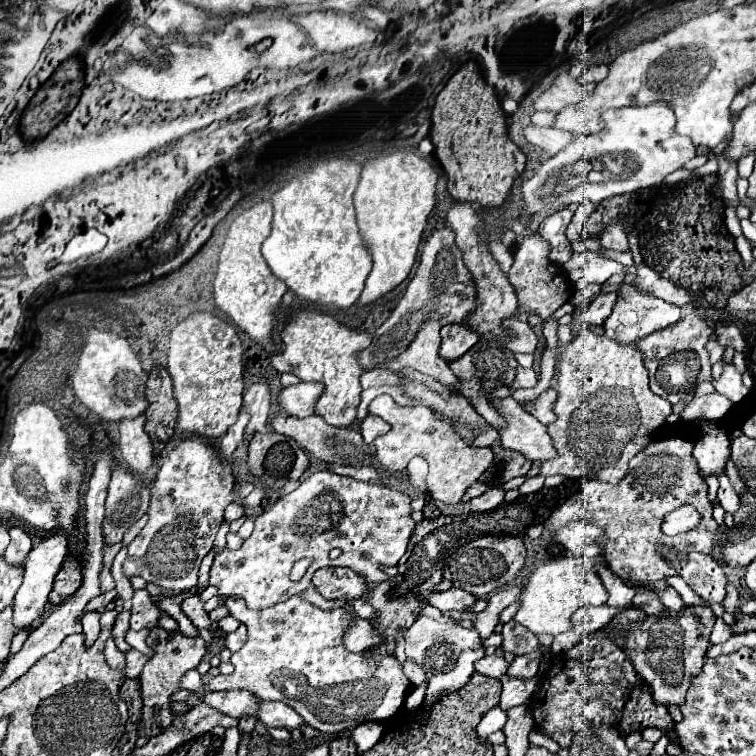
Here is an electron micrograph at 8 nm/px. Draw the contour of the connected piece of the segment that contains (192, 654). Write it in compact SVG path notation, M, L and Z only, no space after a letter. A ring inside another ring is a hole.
M155 627L147 635L147 645L155 651L141 673L141 697L143 697L143 719L139 725L139 735L155 737L169 727L169 695L179 691L179 681L183 673L197 667L207 651L203 637L185 637L179 631L165 631Z

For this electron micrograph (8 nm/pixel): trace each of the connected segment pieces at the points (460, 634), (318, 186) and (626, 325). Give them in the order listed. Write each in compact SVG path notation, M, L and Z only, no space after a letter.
M423 615L417 617L417 621L407 631L407 639L405 639L407 657L411 657L427 675L435 675L435 673L443 673L443 671L453 669L451 665L457 661L457 657L463 649L477 649L477 647L481 647L481 637L475 629L439 623L435 619L423 617Z
M331 159L313 165L273 193L273 231L263 241L263 257L285 285L307 301L347 309L365 287L373 261L355 219L353 191L359 177L359 163Z
M627 273L625 277L625 283L621 285L619 289L619 303L615 305L613 313L609 315L609 319L603 323L603 329L605 329L605 335L613 341L619 341L623 345L629 345L629 343L635 343L639 341L641 337L647 337L659 329L665 329L669 325L675 325L679 319L681 319L681 309L677 305L671 305L663 299L657 299L657 297L651 297L651 295L645 295L641 293L639 289L635 289L631 285L631 281L635 279L633 273Z

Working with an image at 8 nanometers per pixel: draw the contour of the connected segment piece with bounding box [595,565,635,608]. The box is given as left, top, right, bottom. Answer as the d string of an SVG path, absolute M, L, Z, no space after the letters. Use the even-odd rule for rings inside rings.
M595 565L595 569L598 571L603 585L609 594L607 605L614 608L624 608L632 601L635 595L634 588L628 587L622 579L611 574L612 571L608 567Z

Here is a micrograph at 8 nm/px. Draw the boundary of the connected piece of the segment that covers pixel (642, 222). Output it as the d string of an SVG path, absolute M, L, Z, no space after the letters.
M705 175L701 179L691 179L689 183L681 183L681 185L659 185L659 187L641 189L635 193L605 199L601 205L597 205L595 213L585 221L581 239L599 239L611 221L625 219L625 225L631 225L639 235L641 255L649 267L657 267L661 277L671 279L679 287L685 287L691 293L695 293L697 305L723 307L727 303L727 299L743 287L745 267L743 267L741 255L735 249L735 239L731 235L727 235L727 229L723 225L725 205L721 203L721 199L717 199L711 193L711 187L715 183L717 183L717 175Z

